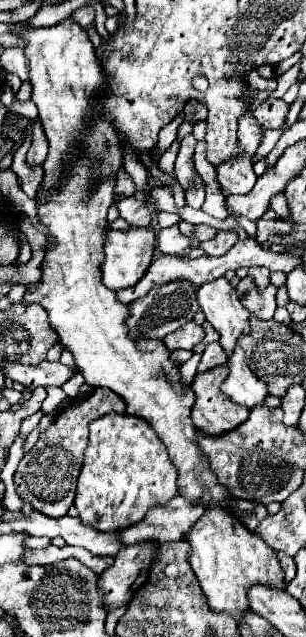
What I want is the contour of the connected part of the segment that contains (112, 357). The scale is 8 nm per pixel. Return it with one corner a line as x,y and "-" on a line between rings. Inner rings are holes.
72,17
62,19
60,23
50,25
50,27
26,27
26,29
20,31
18,35
20,35
20,37
24,39
24,43
26,43
24,53
26,53
26,59
28,59
28,79
30,79
30,83
32,83
32,101
34,101
36,107
38,107
38,119
40,119
42,125
44,125
44,133
46,133
46,137
48,137
48,145
50,145
50,147
48,147
48,157
46,157
46,161
44,161
44,181
42,181
42,185
40,185
40,189
38,189
38,199
40,199
38,217
40,217
42,225
46,225
46,229
50,231
50,235
56,239
56,247
46,251
46,259
44,259
44,263
42,263
42,273
44,273
44,275
42,275
42,281
36,283
36,285
32,285
32,287
28,287
22,301
24,301
24,303
40,303
40,305
48,311
50,325
56,329
56,333
58,333
60,341
64,343
64,347
74,355
76,367
78,367
78,371
84,375
84,379
86,379
88,385
92,385
92,387
108,387
108,389
116,391
116,395
120,395
120,397
126,401
126,413
130,413
130,415
134,415
134,417
142,417
142,419
146,419
148,423
152,423
152,429
158,433
158,437
160,437
162,443
166,445
166,449
168,449
168,453
170,453
170,457
172,457
172,461
174,461
174,465
176,465
176,469
178,469
178,473
180,473
180,477
178,477
178,491
180,491
180,495
182,495
184,499
188,499
190,503
202,503
202,505
204,505
204,515
202,515
202,517
192,525
192,529
184,535
184,539
188,539
188,541
190,541
190,547
192,547
192,549
190,549
188,561
190,561
190,565
192,565
192,569
194,569
194,573
196,573
196,577
198,577
198,583
200,583
204,595
208,597
210,609
216,611
216,613
226,613
226,615
230,615
230,617
234,617
234,619
238,621
238,619
244,617
244,611
250,611
250,607
248,607
248,597
246,597
246,595
248,595
248,585
262,583
262,585
270,585
270,587
274,585
274,587
278,587
278,589
280,589
280,587
284,589
284,573
282,573
282,567
280,567
280,563
278,563
278,559
276,559
276,551
274,551
268,543
264,543
264,539
262,539
260,535
256,535
254,531
250,531
248,527
244,527
244,525
236,519
236,515
234,515
234,511
232,511
234,497
228,493
228,489
226,489
224,485
218,483
216,475
210,471
208,457
206,457
206,455
200,451
200,447
196,445
198,429
192,425
192,417
190,417
190,411
192,411
192,405
194,405
194,401
196,401
196,395
194,395
194,391
192,391
190,385
184,385
184,383
182,383
180,363
176,363
176,361
170,359
170,351
168,351
168,347
166,347
163,340
142,338
130,339
128,327
126,327
126,319
128,319
128,315
130,315
130,313
128,313
128,307
126,307
124,303
116,301
116,293
114,293
112,289
108,289
108,287
102,283
102,271
100,271
100,267
102,267
102,263
104,263
104,237
106,237
106,229
108,229
106,213
108,213
108,207
114,203
114,185
116,185
116,173
118,173
118,169
122,167
122,155
120,155
120,141
118,141
118,135
116,135
116,131
112,129
110,121
96,119
94,125
92,125
92,121
86,121
88,111
92,109
92,105
94,105
94,101
96,101
98,87
102,87
102,83
104,83
104,75
102,75
102,69
100,69
100,63
98,63
94,45
90,43
86,31
80,29
80,25
76,25
76,21
72,21
-
96,169
100,169
100,183
98,183
98,187
96,187
94,191
90,191
90,185
92,185
92,181
94,181
94,175
92,175
92,173
94,173

